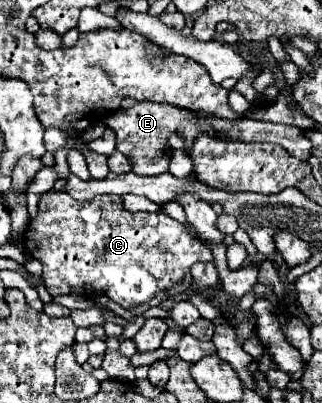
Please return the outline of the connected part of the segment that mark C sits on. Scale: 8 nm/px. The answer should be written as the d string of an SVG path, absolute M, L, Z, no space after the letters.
M49 191L41 195L39 215L29 223L25 231L25 247L31 257L43 265L43 279L51 295L67 293L103 293L117 301L125 309L133 309L147 303L157 293L173 287L183 279L185 269L199 261L213 261L213 253L207 245L193 239L185 225L171 219L165 213L131 213L123 207L121 197L101 195L95 201L73 201L63 191Z

